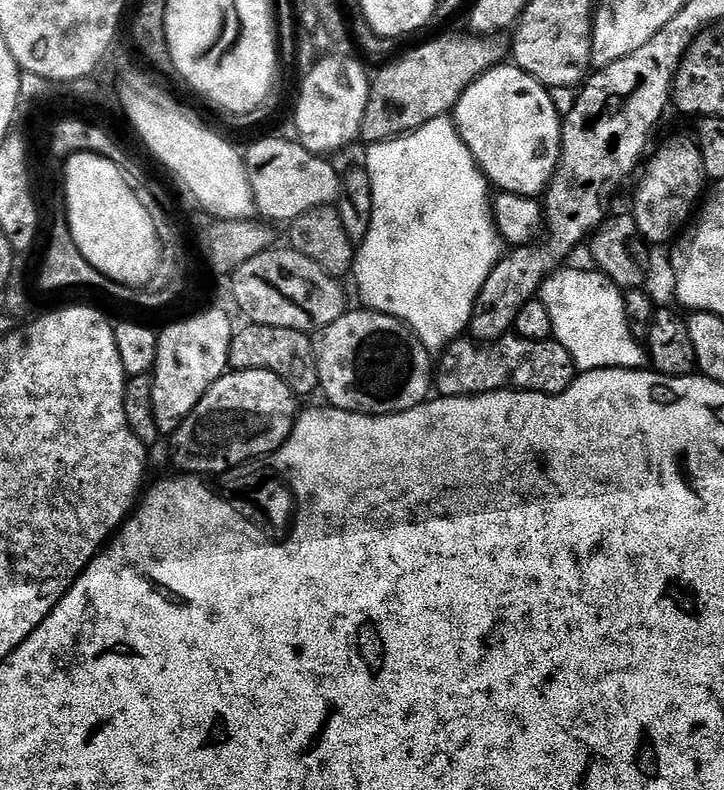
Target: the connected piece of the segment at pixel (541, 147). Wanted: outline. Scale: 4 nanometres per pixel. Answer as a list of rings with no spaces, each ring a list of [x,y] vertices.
[[[506,62],[489,68],[458,98],[454,109],[454,127],[460,141],[468,147],[476,167],[484,174],[484,179],[493,189],[510,195],[539,197],[547,189],[552,179],[560,146],[561,113],[556,113],[553,93],[534,78],[528,76],[514,63]]]

